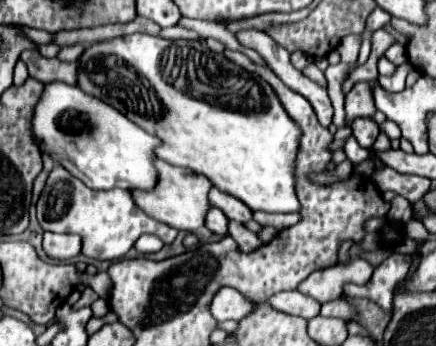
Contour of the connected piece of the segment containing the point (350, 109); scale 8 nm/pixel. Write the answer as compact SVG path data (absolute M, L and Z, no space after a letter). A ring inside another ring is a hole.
M356 83L350 93L346 95L346 115L348 121L356 117L372 117L376 113L374 97L372 97L372 85L370 83Z

